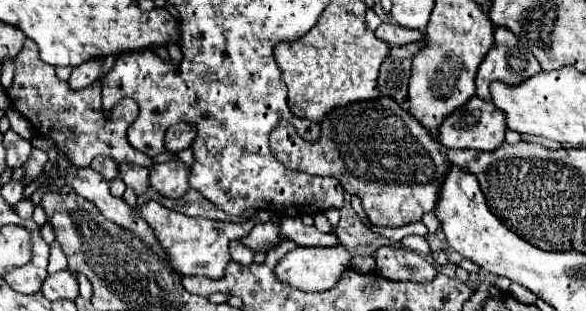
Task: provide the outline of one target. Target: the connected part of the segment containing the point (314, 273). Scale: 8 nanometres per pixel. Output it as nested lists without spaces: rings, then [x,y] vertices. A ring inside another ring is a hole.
[[[337,244],[333,248],[299,246],[299,248],[287,252],[287,256],[283,256],[283,260],[277,262],[277,266],[273,270],[275,270],[275,276],[281,282],[289,284],[291,288],[297,288],[297,290],[303,290],[303,292],[325,292],[327,288],[333,288],[333,284],[337,284],[343,270],[349,268],[349,260],[351,260],[351,254],[341,244]]]

